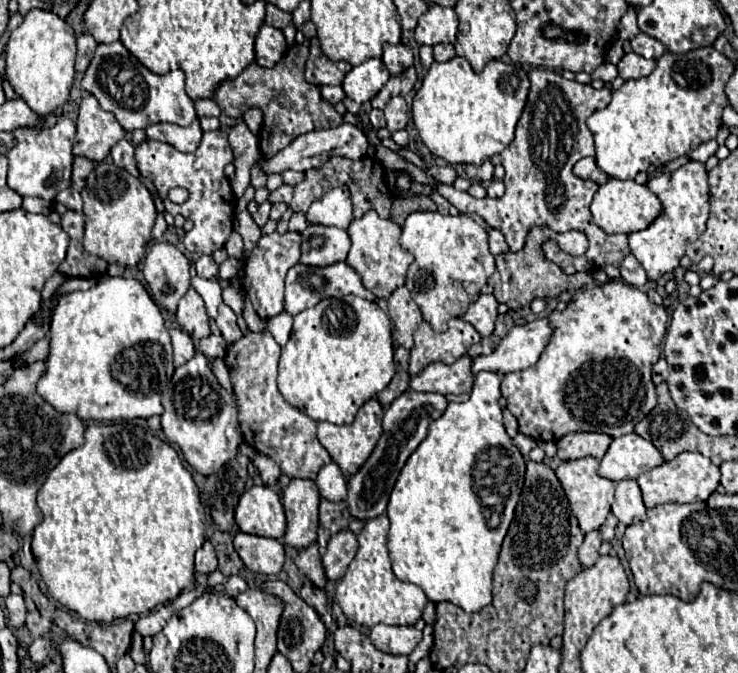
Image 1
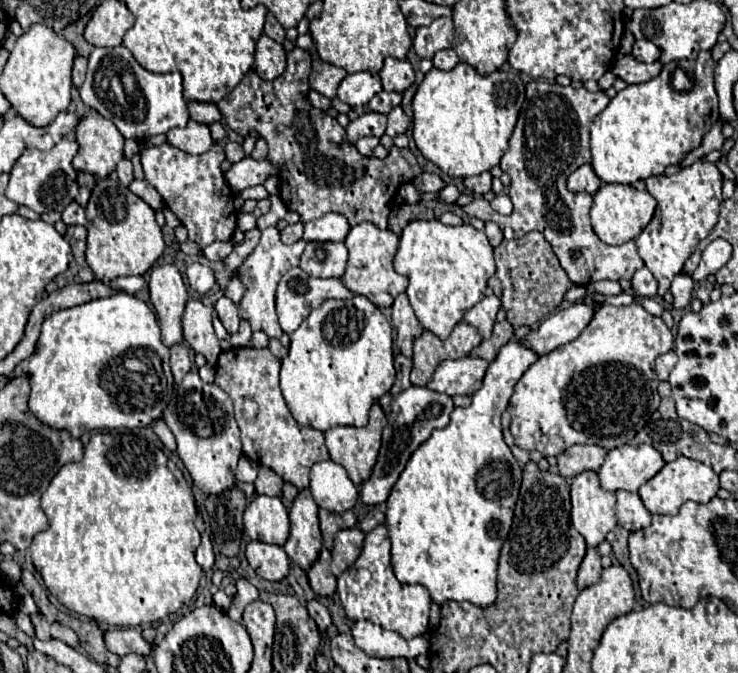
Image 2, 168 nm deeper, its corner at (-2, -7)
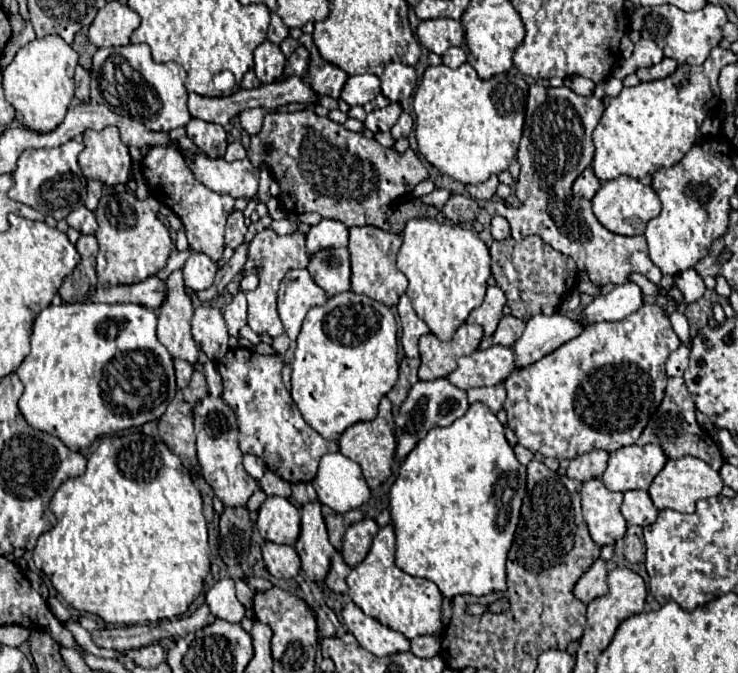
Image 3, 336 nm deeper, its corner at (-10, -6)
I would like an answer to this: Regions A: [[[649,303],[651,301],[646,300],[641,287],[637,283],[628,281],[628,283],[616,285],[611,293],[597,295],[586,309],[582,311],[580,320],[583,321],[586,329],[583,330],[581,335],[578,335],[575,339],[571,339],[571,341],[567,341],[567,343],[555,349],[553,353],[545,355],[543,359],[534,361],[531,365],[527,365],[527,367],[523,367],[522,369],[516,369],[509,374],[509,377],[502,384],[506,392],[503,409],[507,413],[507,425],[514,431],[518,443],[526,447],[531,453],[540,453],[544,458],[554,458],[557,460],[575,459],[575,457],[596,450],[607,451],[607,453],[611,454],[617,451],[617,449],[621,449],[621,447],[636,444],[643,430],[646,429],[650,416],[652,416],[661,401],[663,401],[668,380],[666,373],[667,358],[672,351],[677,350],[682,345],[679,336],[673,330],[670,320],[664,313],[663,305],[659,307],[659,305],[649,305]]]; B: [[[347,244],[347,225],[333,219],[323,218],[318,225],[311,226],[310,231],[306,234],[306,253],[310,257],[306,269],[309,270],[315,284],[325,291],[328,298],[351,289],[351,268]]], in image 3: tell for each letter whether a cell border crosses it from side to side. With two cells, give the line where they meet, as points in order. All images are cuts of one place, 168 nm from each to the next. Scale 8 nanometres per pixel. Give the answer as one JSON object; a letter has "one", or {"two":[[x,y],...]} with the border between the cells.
{"A":{"two":[[646,300],[636,310],[619,320],[602,320],[586,326]]},"B":{"two":[[345,247],[323,248],[310,258]]}}

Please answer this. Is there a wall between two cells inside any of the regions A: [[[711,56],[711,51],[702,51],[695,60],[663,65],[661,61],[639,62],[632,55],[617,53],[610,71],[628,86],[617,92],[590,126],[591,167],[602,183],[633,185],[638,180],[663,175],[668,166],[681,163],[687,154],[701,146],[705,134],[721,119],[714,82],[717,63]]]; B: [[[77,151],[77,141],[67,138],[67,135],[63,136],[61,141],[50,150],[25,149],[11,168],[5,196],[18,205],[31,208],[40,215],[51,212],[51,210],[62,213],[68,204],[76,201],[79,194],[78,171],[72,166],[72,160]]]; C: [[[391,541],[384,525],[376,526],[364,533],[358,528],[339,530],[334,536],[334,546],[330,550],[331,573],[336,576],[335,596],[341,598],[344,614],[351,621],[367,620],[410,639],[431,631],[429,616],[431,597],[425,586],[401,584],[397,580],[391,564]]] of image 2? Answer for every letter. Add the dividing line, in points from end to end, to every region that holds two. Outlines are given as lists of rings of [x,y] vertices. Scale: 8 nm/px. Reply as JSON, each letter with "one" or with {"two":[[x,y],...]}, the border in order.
{"A":{"two":[[663,65],[660,72],[654,77],[640,83],[628,85]]},"B":"one","C":{"two":[[365,533],[358,556],[336,577]]}}

